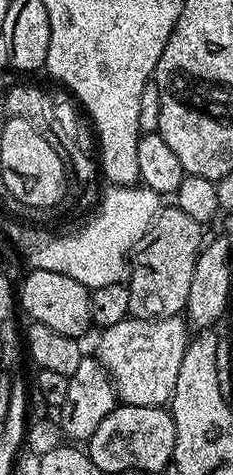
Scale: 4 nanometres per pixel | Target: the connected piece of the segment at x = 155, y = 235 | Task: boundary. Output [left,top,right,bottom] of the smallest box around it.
[128,207,204,321]

